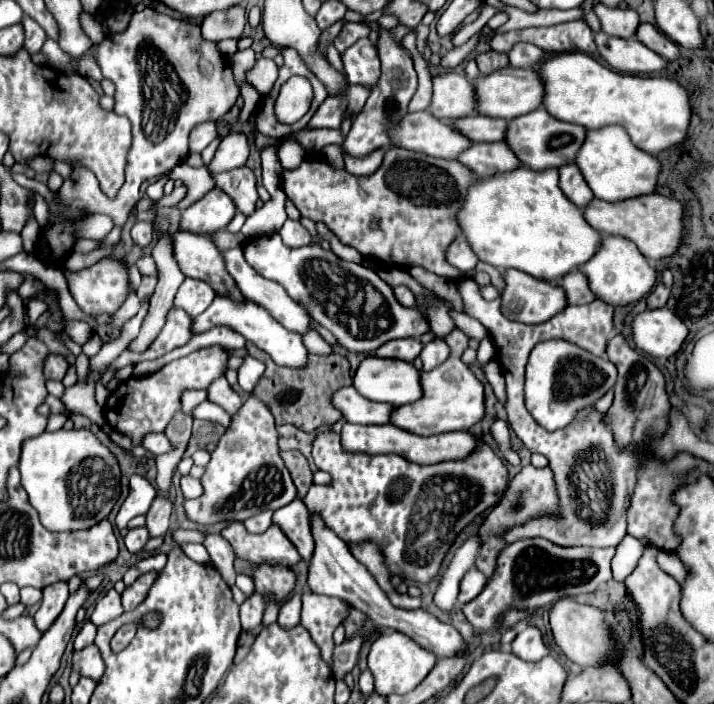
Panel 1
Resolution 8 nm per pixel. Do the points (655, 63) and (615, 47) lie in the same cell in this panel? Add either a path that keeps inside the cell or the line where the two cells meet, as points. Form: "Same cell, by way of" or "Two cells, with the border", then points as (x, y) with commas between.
Same cell, by way of (635, 51)

